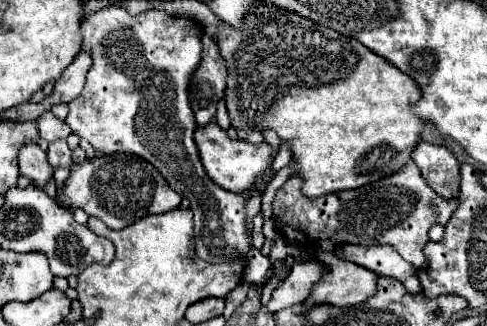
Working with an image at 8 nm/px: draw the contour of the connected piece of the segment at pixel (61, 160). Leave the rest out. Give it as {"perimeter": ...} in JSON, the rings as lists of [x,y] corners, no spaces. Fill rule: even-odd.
{"perimeter":[[[64,139],[52,141],[48,145],[46,157],[52,167],[72,167],[72,151],[68,149]]]}

